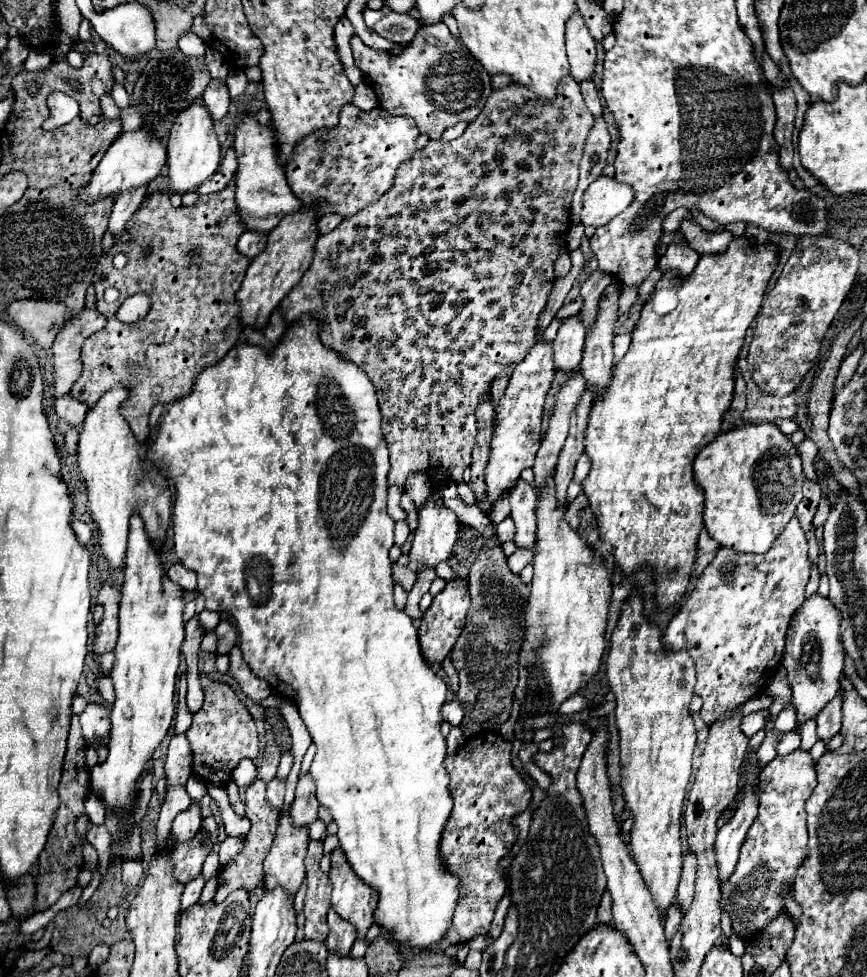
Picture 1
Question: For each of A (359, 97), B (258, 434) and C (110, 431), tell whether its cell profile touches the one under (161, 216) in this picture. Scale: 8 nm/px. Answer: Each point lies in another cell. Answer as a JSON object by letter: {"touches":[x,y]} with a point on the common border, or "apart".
{"A":"apart","B":{"touches":[202,370]},"C":{"touches":[119,411]}}

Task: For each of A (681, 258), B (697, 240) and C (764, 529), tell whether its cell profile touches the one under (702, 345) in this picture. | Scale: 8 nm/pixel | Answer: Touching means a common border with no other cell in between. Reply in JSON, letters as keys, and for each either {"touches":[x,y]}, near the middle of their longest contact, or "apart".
{"A":{"touches":[683,275]},"B":{"touches":[721,253]},"C":{"touches":[695,481]}}

